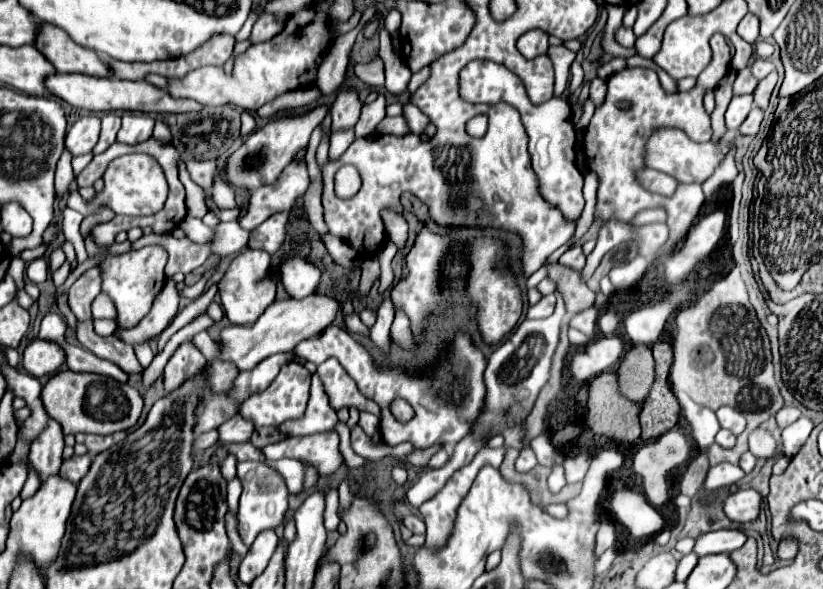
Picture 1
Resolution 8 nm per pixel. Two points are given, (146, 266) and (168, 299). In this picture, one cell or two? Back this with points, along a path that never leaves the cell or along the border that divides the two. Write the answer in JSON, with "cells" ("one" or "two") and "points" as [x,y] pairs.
{"cells":"two","points":[[116,329],[128,330],[136,328],[136,325],[152,310],[156,297],[160,294],[160,291],[163,291],[167,280]]}

